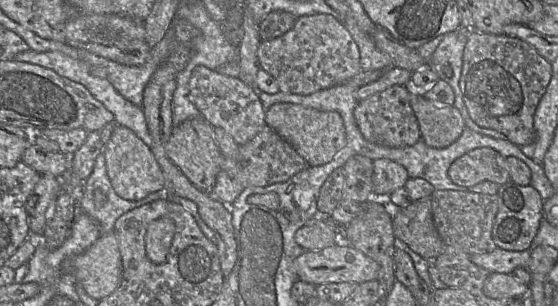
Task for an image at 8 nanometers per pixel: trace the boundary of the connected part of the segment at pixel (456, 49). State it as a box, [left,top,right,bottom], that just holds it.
[429,26,507,139]

